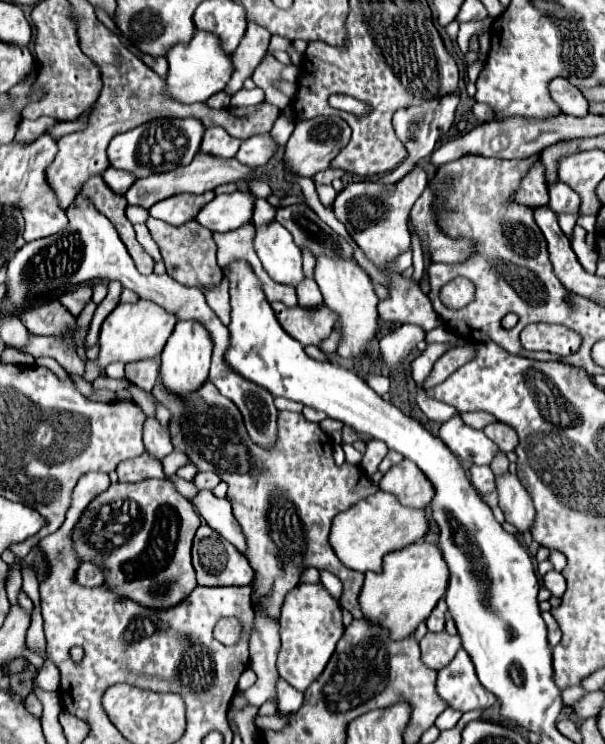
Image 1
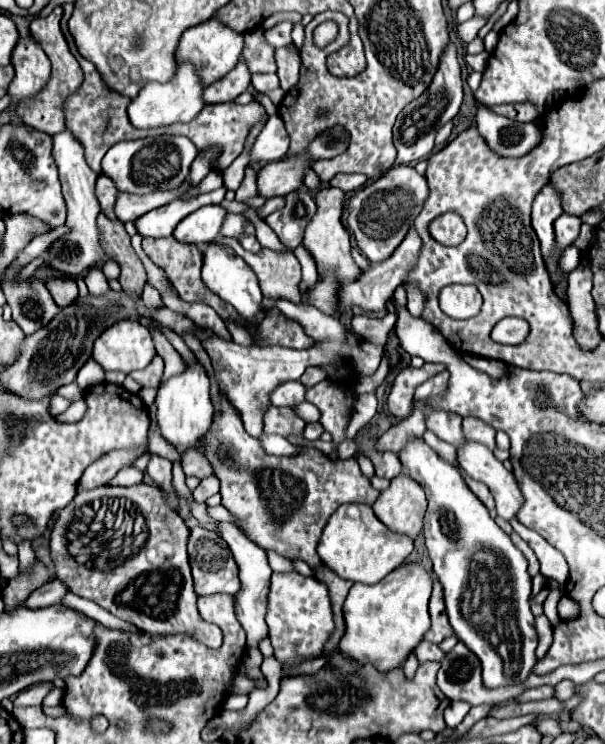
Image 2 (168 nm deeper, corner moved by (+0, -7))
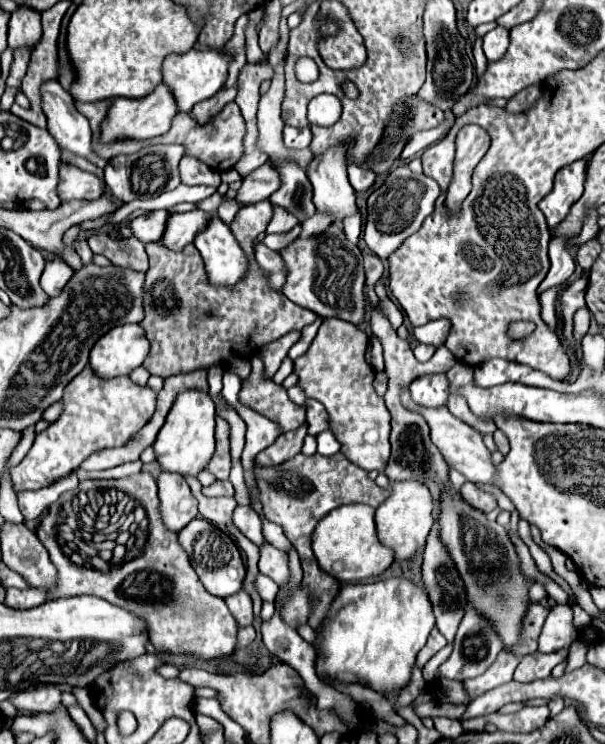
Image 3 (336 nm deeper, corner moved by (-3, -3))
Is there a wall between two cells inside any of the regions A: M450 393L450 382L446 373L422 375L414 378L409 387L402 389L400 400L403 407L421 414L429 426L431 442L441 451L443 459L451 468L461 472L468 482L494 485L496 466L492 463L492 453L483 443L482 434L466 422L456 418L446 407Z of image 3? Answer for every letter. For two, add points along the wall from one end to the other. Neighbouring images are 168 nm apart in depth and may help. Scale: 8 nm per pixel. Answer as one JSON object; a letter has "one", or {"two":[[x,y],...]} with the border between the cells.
{"A":{"two":[[408,387],[411,397],[418,404],[428,408],[445,406]]}}

